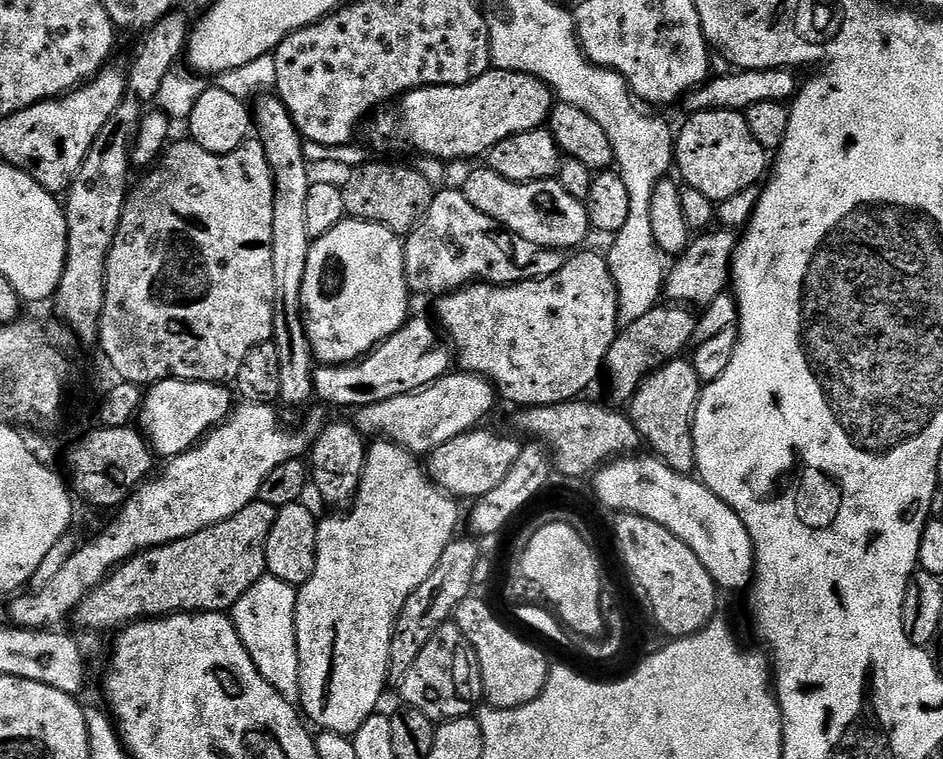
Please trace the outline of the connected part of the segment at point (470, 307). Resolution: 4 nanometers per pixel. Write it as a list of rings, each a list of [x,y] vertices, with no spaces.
[[[583,252],[576,254],[581,256],[573,260],[572,257],[565,259],[562,270],[550,278],[523,280],[517,284],[473,282],[435,301],[435,319],[454,349],[455,363],[457,360],[463,371],[491,381],[501,401],[509,400],[515,406],[526,408],[566,404],[584,394],[592,379],[599,372],[601,375],[618,331],[616,288],[612,284],[607,259],[603,255]]]

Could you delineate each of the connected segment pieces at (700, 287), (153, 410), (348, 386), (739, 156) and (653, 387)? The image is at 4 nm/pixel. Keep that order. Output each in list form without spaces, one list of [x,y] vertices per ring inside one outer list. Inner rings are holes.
[[[728,230],[705,231],[689,243],[688,249],[675,257],[676,264],[667,269],[663,295],[680,306],[707,306],[725,295],[730,284],[732,258],[736,255],[737,237]],[[733,236],[733,237],[732,237]],[[725,287],[725,288],[724,288]]]
[[[160,380],[143,393],[138,411],[139,431],[157,457],[171,458],[199,444],[234,407],[234,396],[224,384],[197,380]]]
[[[409,319],[394,334],[351,363],[313,367],[313,397],[324,404],[337,404],[340,408],[355,410],[374,406],[374,402],[386,402],[386,398],[398,398],[398,394],[417,392],[434,383],[449,371],[450,348],[437,325],[429,320]]]
[[[714,110],[713,112],[693,112],[687,117],[689,120],[677,131],[674,136],[674,168],[678,173],[679,179],[683,181],[687,187],[699,190],[701,194],[706,194],[706,198],[710,198],[713,202],[719,202],[726,198],[734,198],[734,194],[742,194],[742,190],[757,187],[765,179],[766,173],[770,168],[770,156],[764,147],[758,142],[758,138],[754,138],[754,134],[750,134],[750,126],[746,126],[743,115],[739,112],[727,112],[726,110]]]
[[[677,358],[649,372],[631,398],[630,419],[637,434],[641,441],[645,445],[649,444],[653,448],[649,449],[671,468],[688,470],[693,467],[690,421],[701,391],[702,381],[698,378],[691,359]]]

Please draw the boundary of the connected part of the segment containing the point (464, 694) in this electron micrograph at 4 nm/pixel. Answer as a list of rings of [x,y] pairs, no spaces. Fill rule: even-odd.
[[[455,623],[437,627],[411,660],[408,673],[400,680],[400,696],[404,699],[401,701],[407,707],[435,722],[459,720],[469,715],[468,699],[472,696],[472,684],[474,688],[474,660]]]

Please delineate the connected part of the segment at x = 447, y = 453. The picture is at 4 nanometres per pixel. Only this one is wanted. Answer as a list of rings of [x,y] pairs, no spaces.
[[[480,426],[466,436],[459,436],[438,446],[426,456],[428,479],[441,492],[453,498],[485,496],[490,490],[494,490],[494,486],[504,481],[506,474],[522,455],[522,444],[519,444],[521,441],[515,435],[512,436],[499,436],[498,433],[487,432],[484,426]]]

